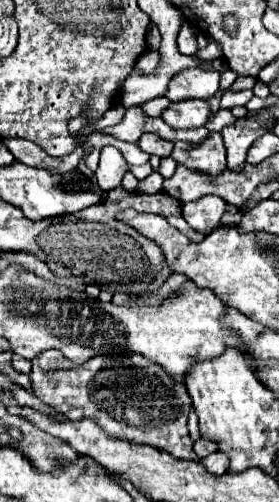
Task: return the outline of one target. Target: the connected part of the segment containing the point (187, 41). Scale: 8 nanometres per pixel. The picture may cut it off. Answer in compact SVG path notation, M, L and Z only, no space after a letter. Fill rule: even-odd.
M185 22L185 24L183 24L183 28L180 28L177 36L177 46L179 52L184 55L195 56L199 50L199 46L195 48L195 44L193 44L193 42L197 44L195 32L193 32L193 28Z

